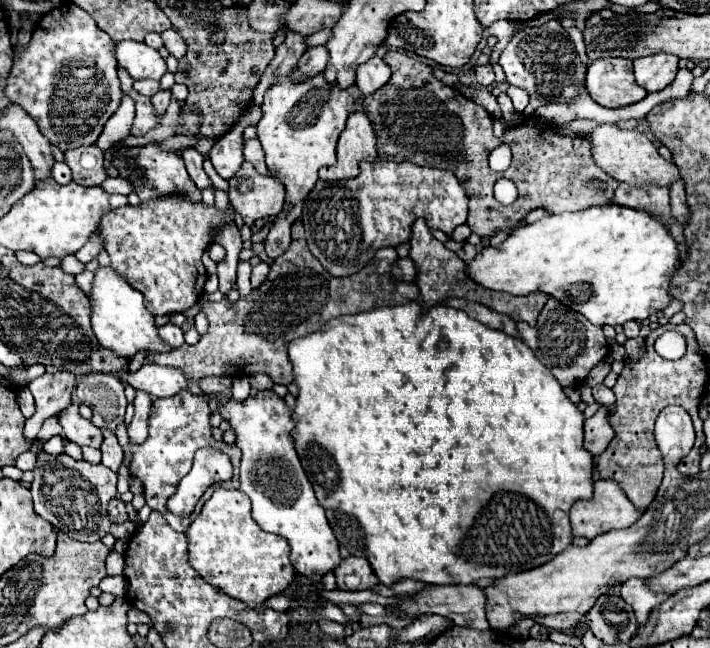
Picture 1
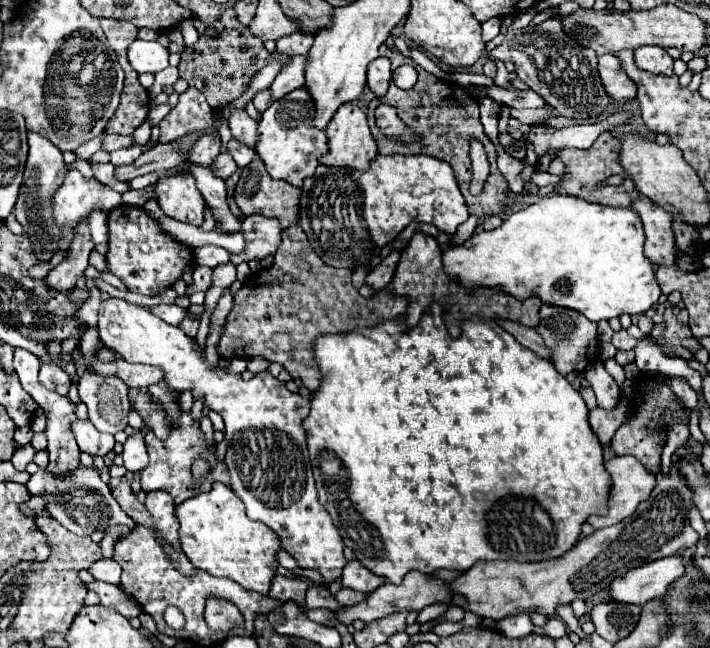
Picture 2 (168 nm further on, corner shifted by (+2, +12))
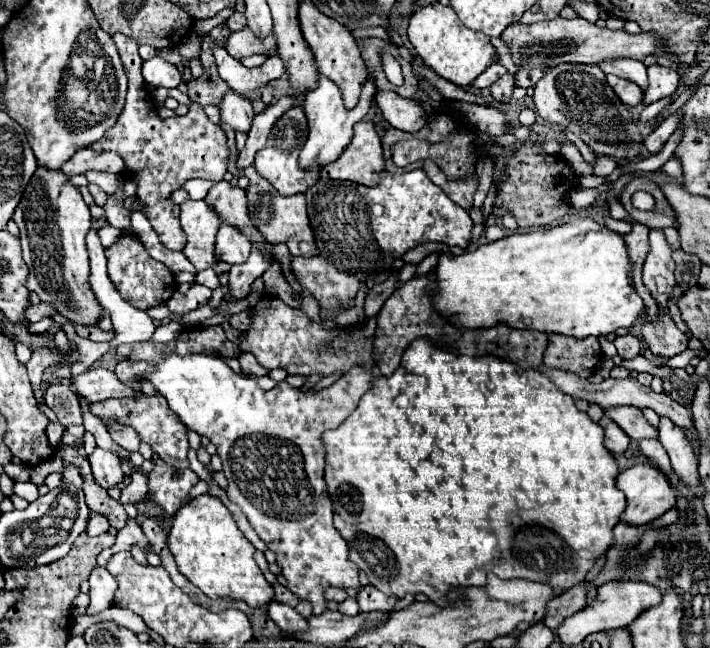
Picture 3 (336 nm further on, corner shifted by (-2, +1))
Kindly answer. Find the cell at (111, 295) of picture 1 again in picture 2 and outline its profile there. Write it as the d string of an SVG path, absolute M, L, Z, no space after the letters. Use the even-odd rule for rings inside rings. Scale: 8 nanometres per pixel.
M112 296L100 304L98 332L100 332L100 342L106 348L118 352L128 362L160 366L164 370L164 382L168 388L176 392L192 390L194 398L204 398L204 404L216 410L224 418L224 424L226 424L224 432L226 432L226 438L230 440L228 452L226 452L226 466L232 478L230 488L242 498L248 518L260 520L266 526L270 526L280 536L282 548L290 556L294 556L294 560L302 568L318 570L326 584L338 580L346 564L346 558L342 554L344 542L340 536L334 538L338 530L332 524L326 508L318 502L312 466L308 460L306 434L302 430L302 420L310 412L310 398L302 398L300 394L290 392L284 386L284 382L276 380L270 372L260 372L250 380L242 380L240 374L230 374L230 372L224 372L222 368L208 368L194 338L188 338L178 326L170 326L164 320L156 318L146 306L132 304L124 298Z

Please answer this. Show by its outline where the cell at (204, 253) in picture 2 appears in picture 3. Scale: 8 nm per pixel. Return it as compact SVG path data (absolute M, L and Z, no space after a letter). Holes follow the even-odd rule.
M212 267L200 271L200 273L196 275L196 283L204 285L204 287L210 287L210 289L216 289L216 287L220 285L220 283L218 283L218 277L216 277L216 273L214 273Z

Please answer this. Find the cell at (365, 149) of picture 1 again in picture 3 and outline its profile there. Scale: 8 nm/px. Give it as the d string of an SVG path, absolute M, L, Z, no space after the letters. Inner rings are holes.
M360 121L354 127L354 139L344 149L340 159L328 163L322 169L324 179L340 179L354 181L360 185L376 185L378 175L384 171L384 155L382 141L374 129L374 123Z

